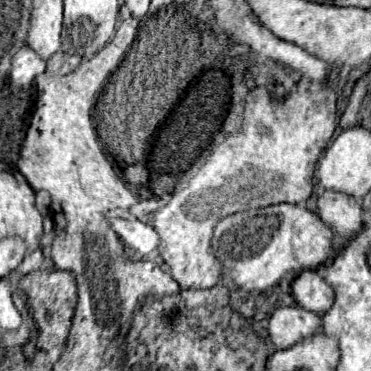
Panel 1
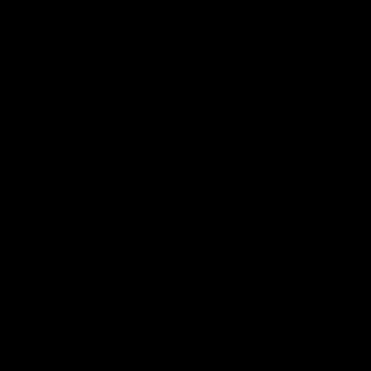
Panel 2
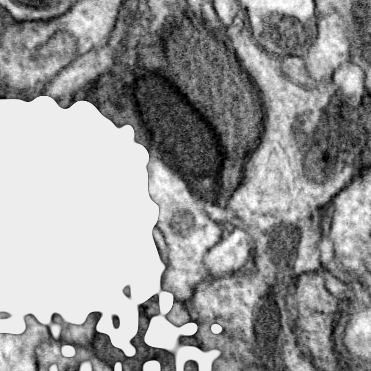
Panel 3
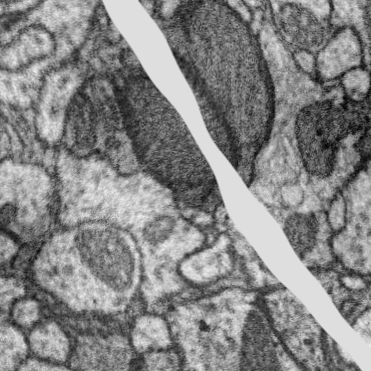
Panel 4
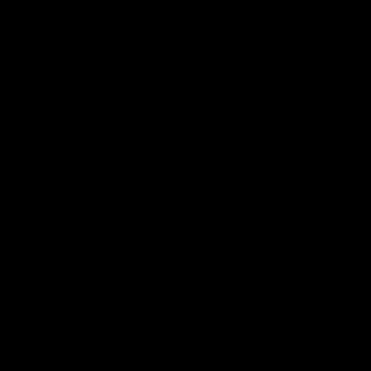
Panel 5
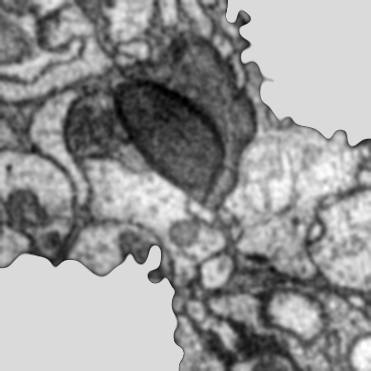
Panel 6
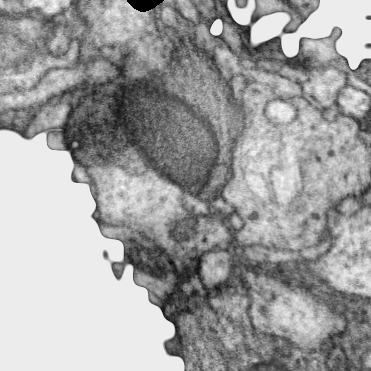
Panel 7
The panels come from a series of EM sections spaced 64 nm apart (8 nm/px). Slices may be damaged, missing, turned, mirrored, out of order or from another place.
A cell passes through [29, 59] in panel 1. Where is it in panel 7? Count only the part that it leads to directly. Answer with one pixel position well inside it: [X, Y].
[355, 104]

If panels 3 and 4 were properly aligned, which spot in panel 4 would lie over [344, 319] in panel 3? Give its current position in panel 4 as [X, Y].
[354, 308]

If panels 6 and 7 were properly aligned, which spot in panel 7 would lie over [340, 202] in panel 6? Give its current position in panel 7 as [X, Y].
[354, 209]

